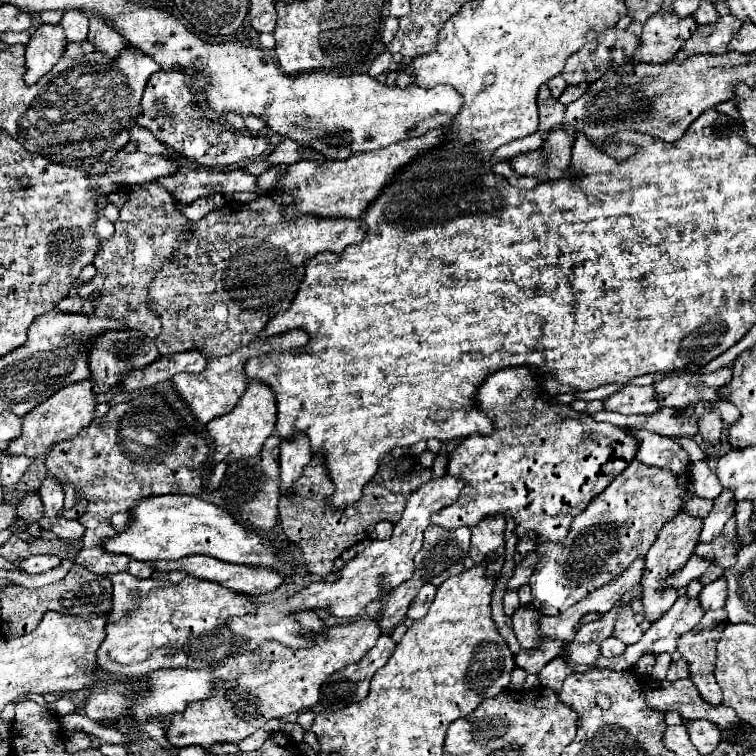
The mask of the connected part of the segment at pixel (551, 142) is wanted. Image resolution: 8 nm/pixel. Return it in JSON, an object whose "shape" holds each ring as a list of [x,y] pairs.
{"shape":[[[554,129],[546,135],[546,141],[538,151],[518,155],[510,159],[510,163],[512,169],[522,175],[528,175],[530,169],[530,173],[542,181],[558,179],[571,164],[572,146],[573,139],[564,130]]]}

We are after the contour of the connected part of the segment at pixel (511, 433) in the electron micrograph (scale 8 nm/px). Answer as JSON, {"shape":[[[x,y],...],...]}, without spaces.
{"shape":[[[526,367],[492,373],[478,387],[474,405],[494,421],[494,433],[488,437],[470,435],[448,457],[446,475],[464,479],[466,487],[462,489],[458,501],[436,511],[430,523],[450,531],[456,527],[472,529],[480,523],[480,519],[484,519],[484,515],[506,515],[514,519],[514,535],[518,537],[534,531],[536,545],[544,541],[562,541],[572,519],[582,513],[590,499],[596,497],[624,467],[628,467],[636,453],[636,441],[626,429],[610,423],[596,423],[590,415],[572,411],[560,403],[548,403],[548,399],[540,395],[538,377]]]}

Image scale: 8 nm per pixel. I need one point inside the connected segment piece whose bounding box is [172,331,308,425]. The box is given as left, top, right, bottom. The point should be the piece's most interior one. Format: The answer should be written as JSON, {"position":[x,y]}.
{"position":[214,392]}

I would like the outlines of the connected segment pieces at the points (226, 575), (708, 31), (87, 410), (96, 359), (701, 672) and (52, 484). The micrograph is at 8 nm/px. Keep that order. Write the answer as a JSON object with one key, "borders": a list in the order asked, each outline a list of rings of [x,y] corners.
{"borders":[[[[190,555],[178,561],[168,563],[152,563],[156,571],[172,571],[182,569],[198,579],[216,581],[232,591],[244,593],[244,595],[262,595],[274,591],[278,585],[282,585],[282,577],[268,569],[268,567],[248,567],[248,565],[230,565],[220,559],[212,559],[210,555]]],[[[724,15],[712,25],[700,25],[692,33],[692,37],[684,43],[684,47],[676,53],[676,61],[684,61],[686,57],[696,53],[712,53],[712,55],[724,53],[728,41],[740,29],[740,25],[742,21],[736,19],[734,15]]],[[[88,379],[76,385],[66,385],[64,389],[56,391],[52,397],[48,397],[44,403],[40,403],[38,407],[28,411],[28,415],[22,417],[22,435],[8,445],[6,455],[24,455],[30,459],[38,459],[46,455],[48,451],[52,451],[56,443],[62,443],[64,439],[72,439],[92,423],[94,405],[96,401],[92,393],[92,383]]],[[[124,329],[124,331],[104,331],[96,337],[92,337],[92,349],[88,351],[88,367],[90,367],[90,381],[96,385],[96,393],[104,393],[110,387],[114,387],[120,381],[120,375],[142,369],[156,361],[160,353],[156,351],[156,345],[150,337],[146,337],[140,331]]],[[[724,609],[710,611],[710,617],[700,619],[696,635],[682,635],[678,641],[678,651],[690,663],[690,679],[698,687],[702,699],[710,705],[722,703],[722,691],[714,679],[714,653],[726,625],[728,617]]],[[[46,475],[40,483],[40,499],[44,503],[44,517],[58,517],[60,509],[64,507],[64,489],[54,475]]]]}

